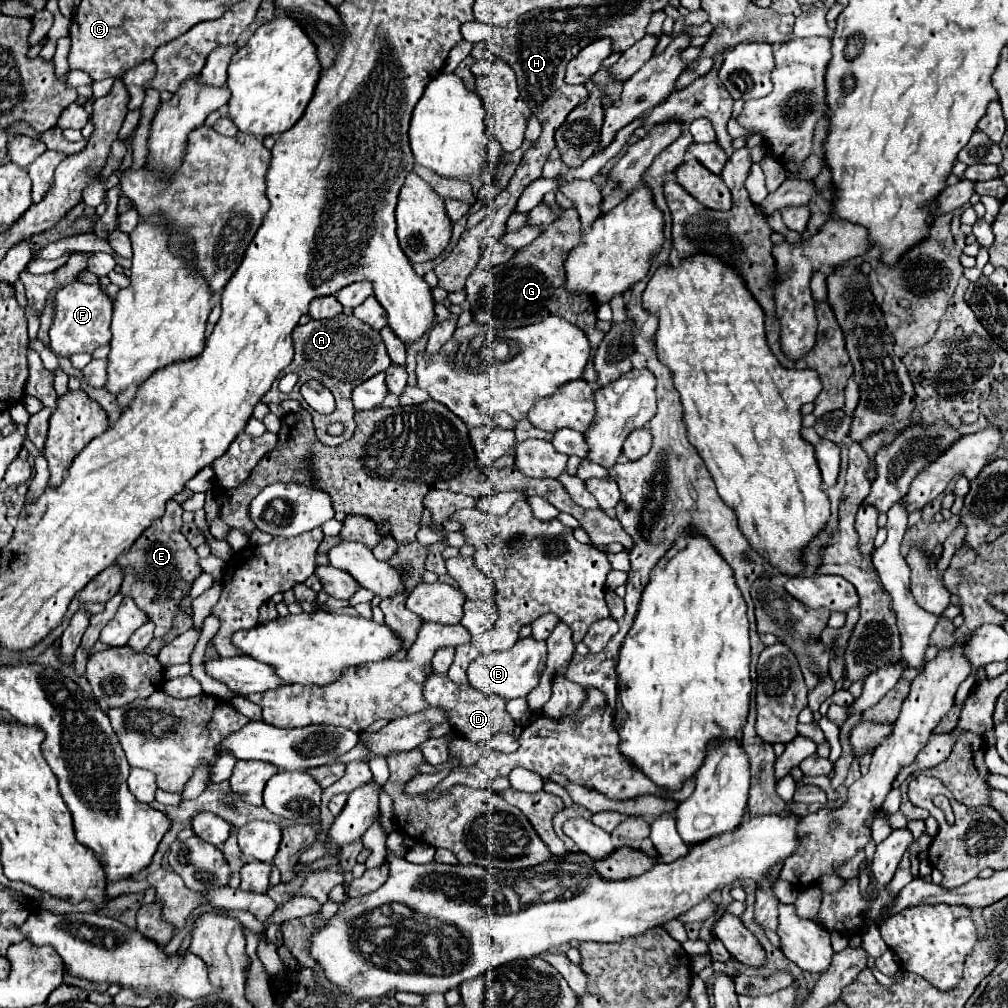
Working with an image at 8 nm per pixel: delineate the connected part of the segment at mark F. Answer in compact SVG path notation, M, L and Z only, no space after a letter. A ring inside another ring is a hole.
M80 280L70 282L56 294L56 310L50 324L50 350L62 358L78 352L94 352L98 346L110 342L112 302L98 284L84 284Z

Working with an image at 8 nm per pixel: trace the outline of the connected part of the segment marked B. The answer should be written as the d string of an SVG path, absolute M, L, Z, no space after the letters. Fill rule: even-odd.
M528 636L518 640L510 650L480 654L474 662L470 662L466 674L472 688L488 696L500 696L508 702L512 698L526 696L530 690L538 686L544 670L544 662L546 662L546 642L538 642L532 636Z

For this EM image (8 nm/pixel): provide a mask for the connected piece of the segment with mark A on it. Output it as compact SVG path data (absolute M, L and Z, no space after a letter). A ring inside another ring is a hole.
M336 316L332 320L310 320L308 324L304 326L296 326L294 332L292 332L292 342L294 342L294 360L292 364L282 370L280 378L288 372L296 372L300 376L296 388L286 396L278 390L278 384L272 386L264 396L262 396L262 402L264 404L270 404L270 402L276 402L280 404L282 400L286 398L292 398L292 400L298 400L302 404L302 408L310 412L312 416L312 422L314 422L314 432L316 432L316 438L326 444L326 446L338 446L346 440L352 438L354 430L356 430L356 422L354 422L354 414L356 414L356 408L352 404L352 390L356 386L360 386L364 380L368 380L370 376L376 376L378 372L384 372L388 366L390 366L390 358L386 354L386 348L384 348L384 342L380 338L378 332L374 332L374 328L370 328L368 324L362 324L356 316ZM306 380L318 380L322 382L326 388L332 390L334 398L336 398L336 410L330 414L330 416L322 416L318 412L312 412L312 408L308 404L304 404L302 396L300 396L300 386L306 382ZM332 422L342 422L346 426L346 432L342 436L330 436L326 432L326 426L332 424Z

